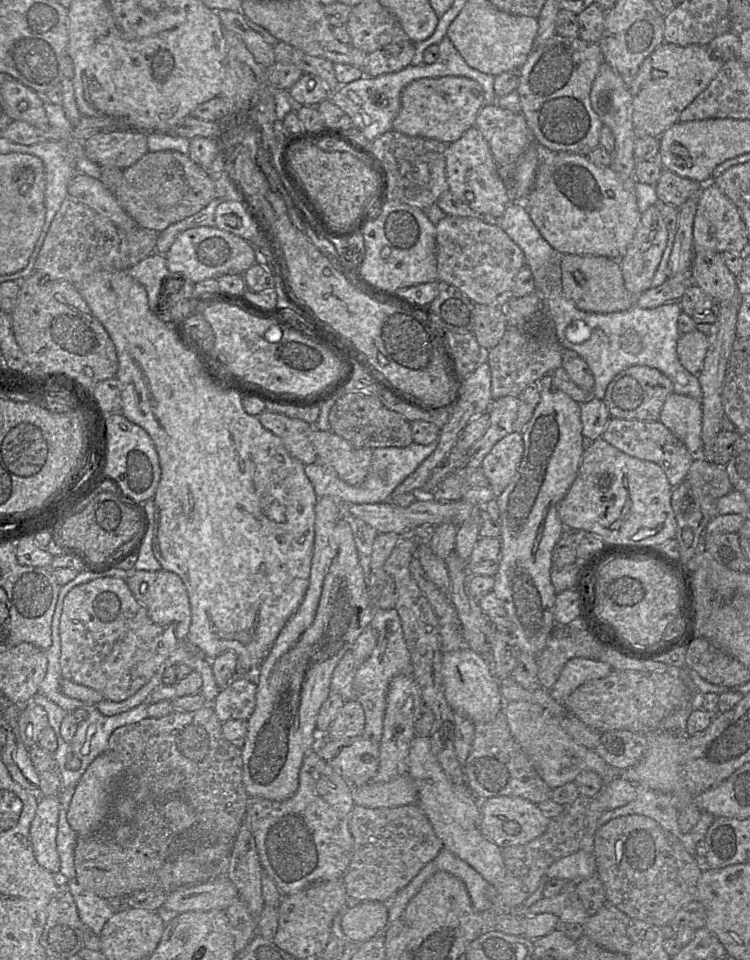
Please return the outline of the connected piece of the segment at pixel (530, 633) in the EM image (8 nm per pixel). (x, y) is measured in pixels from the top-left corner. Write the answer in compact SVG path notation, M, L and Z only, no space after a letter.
M551 374L541 378L540 387L540 401L521 433L524 440L521 462L509 485L496 498L500 510L501 554L492 589L494 595L502 602L511 622L512 644L521 652L534 656L545 647L556 625L554 620L556 591L550 576L552 553L566 529L559 517L558 505L578 475L584 452L580 404L554 385Z

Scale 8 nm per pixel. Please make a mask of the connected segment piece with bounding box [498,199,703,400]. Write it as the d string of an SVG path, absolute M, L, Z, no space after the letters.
M512 199L503 216L498 220L498 225L523 251L526 264L531 269L535 280L536 292L542 297L542 311L548 319L552 320L556 337L563 349L573 350L588 364L595 379L593 396L602 400L606 395L609 383L621 371L635 365L653 367L668 376L674 385L674 392L702 400L702 389L698 375L691 374L681 364L677 354L677 342L681 335L678 330L678 318L682 314L679 300L653 308L645 309L634 305L621 312L592 313L585 312L576 307L574 302L566 298L562 291L561 256L558 251L542 237L539 230L530 218L524 203Z

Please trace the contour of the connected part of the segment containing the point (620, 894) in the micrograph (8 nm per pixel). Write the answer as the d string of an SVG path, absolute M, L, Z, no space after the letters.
M635 814L612 819L601 826L594 836L593 855L596 875L605 890L606 903L612 904L631 918L658 927L670 924L683 906L697 899L698 883L706 869L696 855L693 856L686 851L677 837L653 819Z

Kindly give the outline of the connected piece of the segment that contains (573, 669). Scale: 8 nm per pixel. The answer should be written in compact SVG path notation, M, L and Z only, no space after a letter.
M571 658L565 663L550 694L557 702L564 704L577 687L589 680L604 678L613 670L610 664L598 659Z

